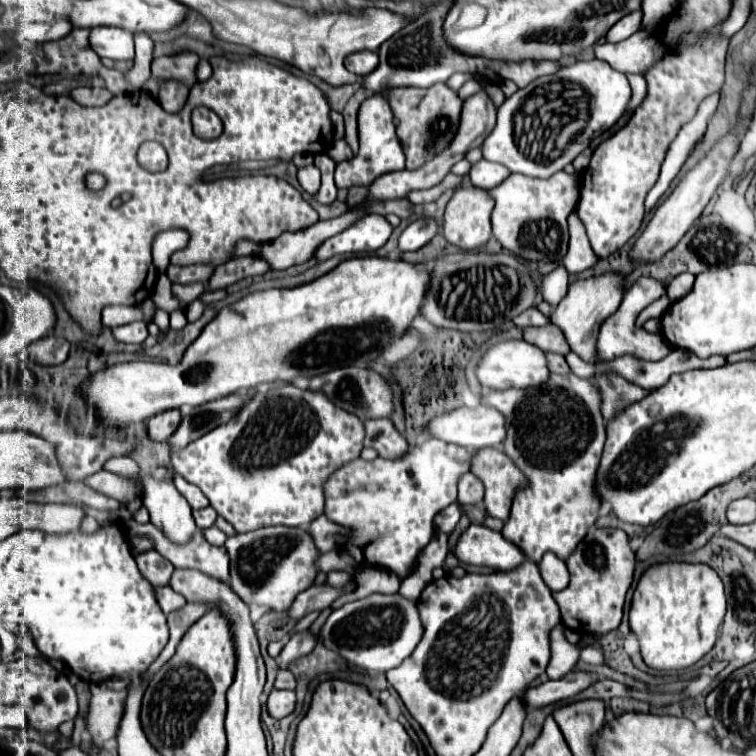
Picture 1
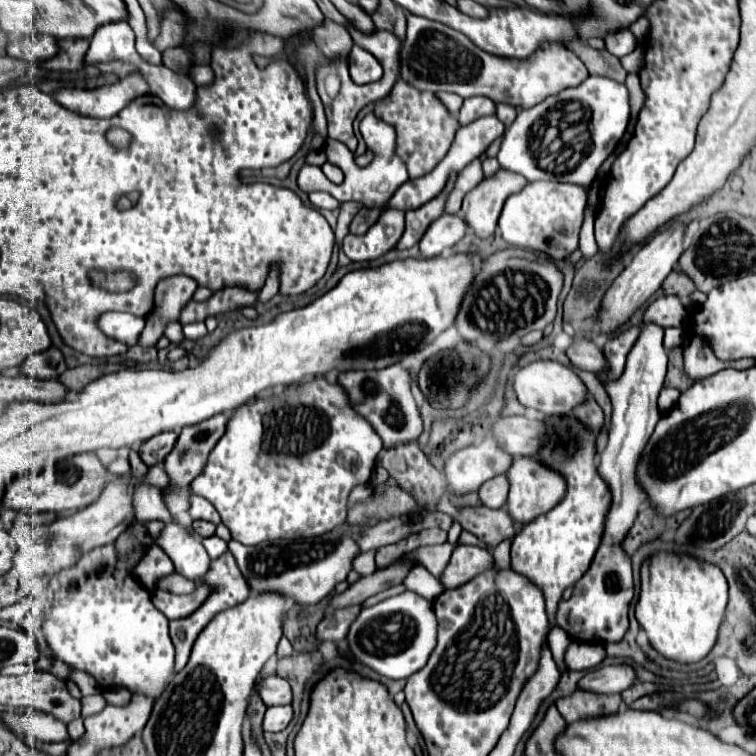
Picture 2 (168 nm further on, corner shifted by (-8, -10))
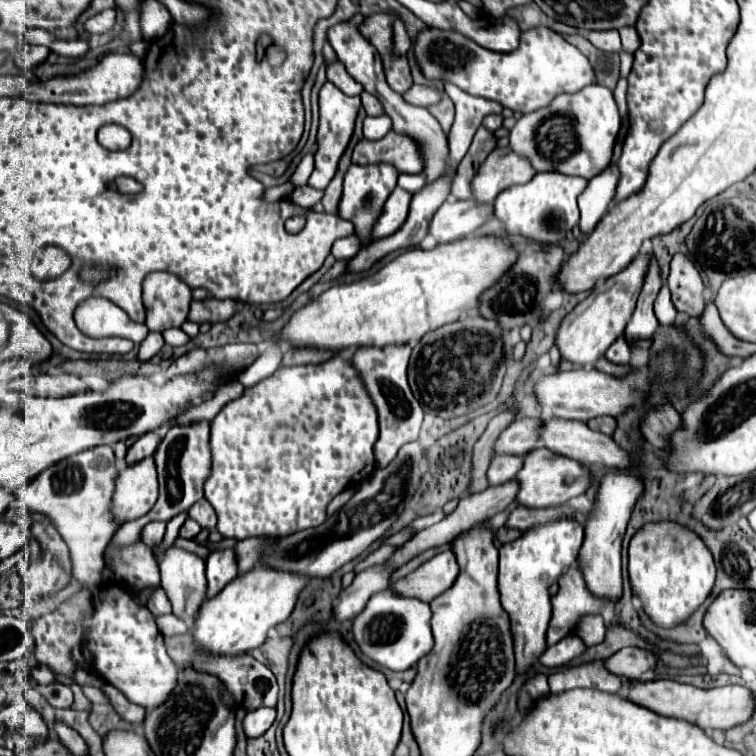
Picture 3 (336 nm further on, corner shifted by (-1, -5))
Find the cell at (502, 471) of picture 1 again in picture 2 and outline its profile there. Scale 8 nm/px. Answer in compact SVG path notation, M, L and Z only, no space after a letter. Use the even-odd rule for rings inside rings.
M517 456L507 472L507 478L511 482L511 490L507 498L509 514L519 524L529 524L533 518L549 512L555 506L555 502L561 500L561 496L565 496L565 478L561 478L561 474L557 474L555 470L541 466L541 462L537 462L535 458Z

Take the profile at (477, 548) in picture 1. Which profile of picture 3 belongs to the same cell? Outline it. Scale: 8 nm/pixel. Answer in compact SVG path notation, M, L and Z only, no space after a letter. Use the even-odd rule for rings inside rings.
M442 551L424 565L420 565L408 577L396 581L392 589L406 593L406 597L418 597L430 603L434 597L444 593L456 581L456 555L452 551Z

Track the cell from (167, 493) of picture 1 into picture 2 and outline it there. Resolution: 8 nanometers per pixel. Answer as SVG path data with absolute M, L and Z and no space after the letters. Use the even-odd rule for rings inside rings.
M179 522L167 524L161 536L153 542L167 552L175 566L175 572L193 580L195 584L197 578L203 578L205 570L209 570L211 558L207 556L201 540L189 536Z

